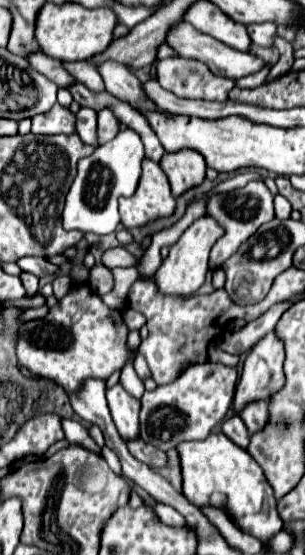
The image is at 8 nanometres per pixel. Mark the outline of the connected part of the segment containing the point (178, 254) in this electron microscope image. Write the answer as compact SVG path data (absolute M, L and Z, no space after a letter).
M199 218L195 220L185 232L183 236L169 248L169 256L163 258L163 264L159 266L159 270L155 272L155 284L159 288L161 294L169 294L169 296L191 296L193 292L197 292L207 276L207 260L209 260L209 250L211 246L217 242L217 238L223 234L221 226L213 220L213 218Z

